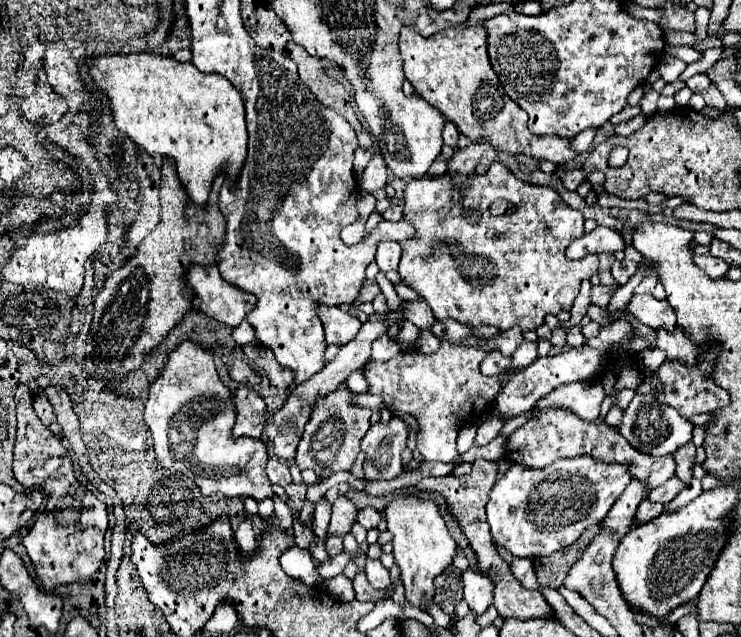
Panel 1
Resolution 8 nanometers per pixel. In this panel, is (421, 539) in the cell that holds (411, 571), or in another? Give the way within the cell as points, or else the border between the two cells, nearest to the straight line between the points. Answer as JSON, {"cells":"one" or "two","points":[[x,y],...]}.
{"cells":"one","points":[[420,556]]}

